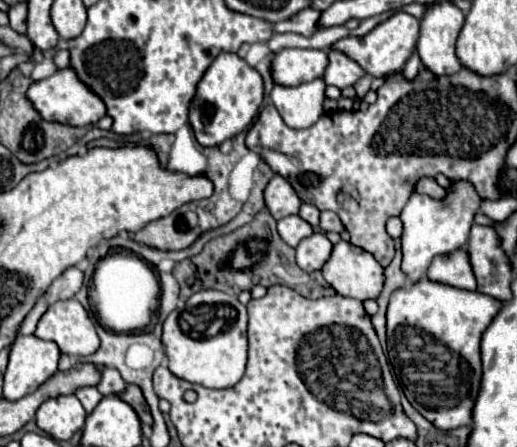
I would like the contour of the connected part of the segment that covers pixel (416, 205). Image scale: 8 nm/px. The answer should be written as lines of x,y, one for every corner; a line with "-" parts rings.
454,183
446,191
446,199
430,199
428,195
412,193
400,219
404,223
402,233
402,271
416,281
426,273
434,255
446,255
468,243
470,227
474,225
474,215
480,209
482,199
474,191
472,183

